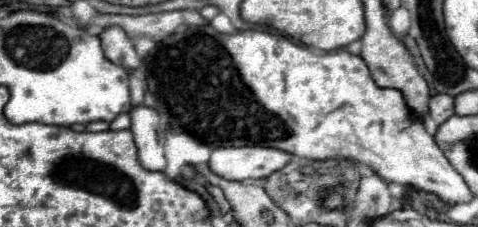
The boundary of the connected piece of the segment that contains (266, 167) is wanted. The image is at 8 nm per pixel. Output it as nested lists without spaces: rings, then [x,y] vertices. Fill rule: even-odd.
[[[219,147],[209,157],[209,169],[229,181],[263,179],[291,161],[291,155],[273,147]]]

